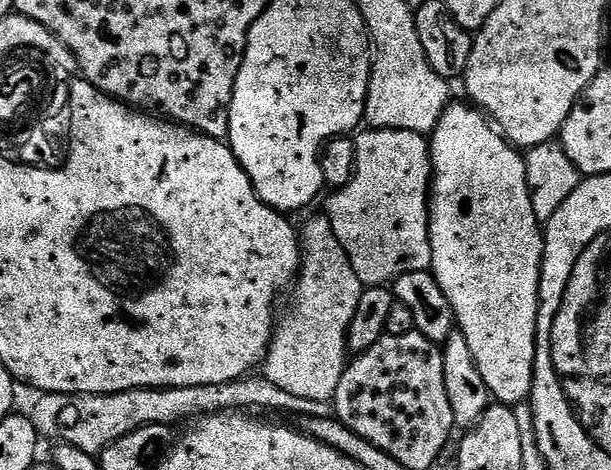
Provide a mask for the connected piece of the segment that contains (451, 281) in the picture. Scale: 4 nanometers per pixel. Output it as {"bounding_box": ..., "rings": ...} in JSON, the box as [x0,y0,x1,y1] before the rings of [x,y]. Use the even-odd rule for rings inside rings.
{"bounding_box":[429,102,544,405],"rings":[[[451,102],[444,114],[440,118],[440,122],[434,127],[432,135],[429,137],[430,141],[430,166],[432,169],[432,191],[430,194],[430,245],[432,246],[432,262],[430,263],[430,271],[433,272],[436,282],[440,286],[440,290],[444,290],[444,298],[448,298],[448,302],[454,311],[454,318],[456,321],[457,331],[464,334],[464,338],[468,342],[469,348],[472,350],[472,358],[476,358],[476,370],[480,370],[480,374],[484,378],[484,386],[488,386],[491,397],[497,403],[515,405],[529,401],[530,391],[532,390],[532,378],[534,377],[534,363],[536,362],[536,342],[538,341],[538,287],[540,286],[540,270],[542,269],[542,242],[544,239],[544,228],[540,221],[536,218],[536,210],[532,210],[532,198],[528,190],[528,178],[526,177],[526,158],[519,149],[515,148],[501,131],[492,123],[489,116],[480,108],[475,108],[469,102]]]}

